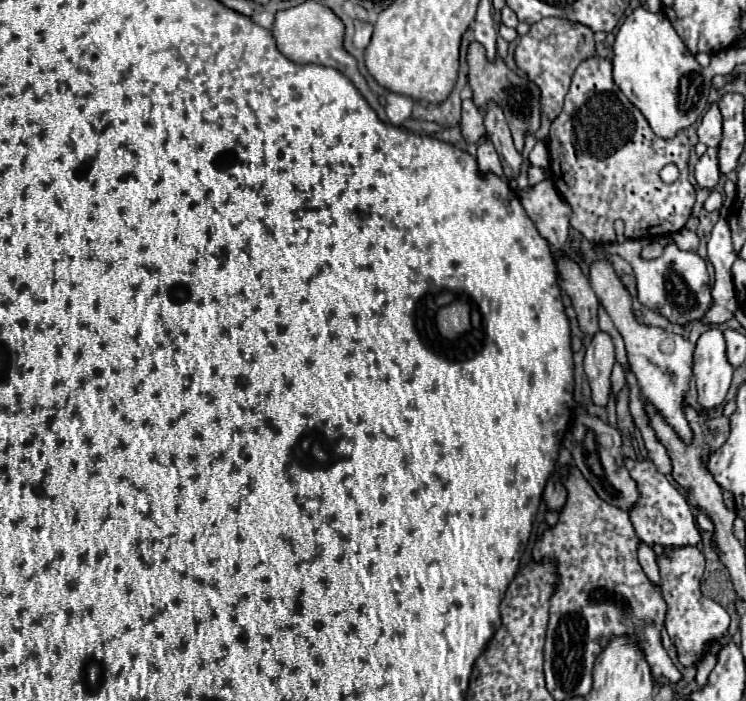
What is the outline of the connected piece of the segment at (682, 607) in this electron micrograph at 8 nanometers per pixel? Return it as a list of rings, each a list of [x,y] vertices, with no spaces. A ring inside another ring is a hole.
[[[696,546],[666,548],[666,556],[658,556],[658,560],[660,560],[660,572],[664,584],[662,596],[668,604],[664,626],[678,650],[680,664],[684,668],[690,668],[704,658],[710,642],[718,642],[720,638],[728,636],[730,616],[718,602],[706,598],[700,592],[700,580],[704,574],[704,554]]]

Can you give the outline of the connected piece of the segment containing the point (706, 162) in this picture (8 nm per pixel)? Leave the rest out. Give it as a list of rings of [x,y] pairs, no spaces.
[[[708,148],[704,152],[704,156],[696,164],[694,176],[696,176],[698,186],[704,190],[712,190],[718,184],[720,170],[718,170],[718,150],[716,148]]]

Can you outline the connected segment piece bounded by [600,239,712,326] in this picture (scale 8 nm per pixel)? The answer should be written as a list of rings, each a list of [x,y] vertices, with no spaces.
[[[626,239],[622,244],[604,244],[600,246],[600,251],[608,255],[618,254],[632,264],[634,276],[638,280],[638,300],[650,310],[658,310],[670,322],[684,326],[692,320],[700,320],[706,306],[712,302],[706,262],[694,252],[682,252],[674,240],[664,246],[662,256],[654,260],[641,258],[641,240]]]

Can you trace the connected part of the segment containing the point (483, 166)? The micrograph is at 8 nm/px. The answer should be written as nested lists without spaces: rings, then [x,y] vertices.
[[[486,140],[486,142],[482,142],[478,146],[478,168],[484,174],[486,172],[494,172],[494,174],[502,176],[502,166],[500,166],[496,148],[494,148],[494,144],[490,144],[490,140]]]

